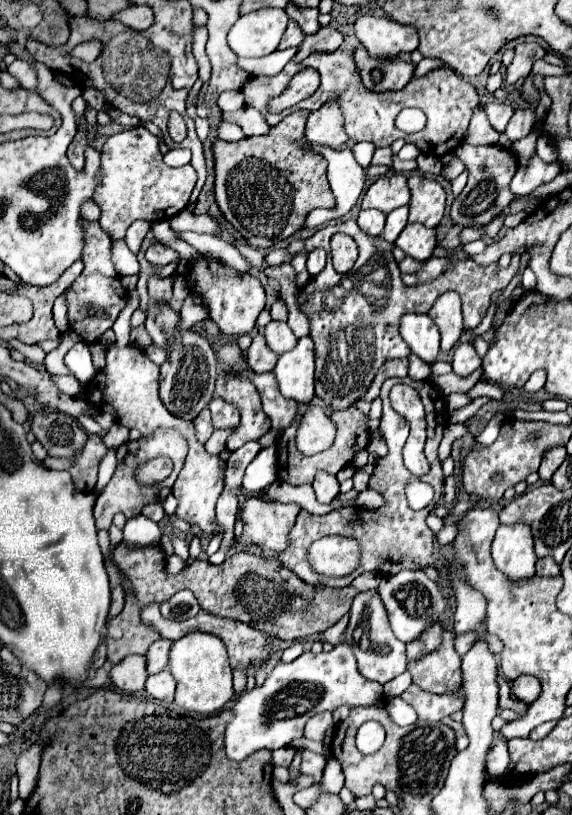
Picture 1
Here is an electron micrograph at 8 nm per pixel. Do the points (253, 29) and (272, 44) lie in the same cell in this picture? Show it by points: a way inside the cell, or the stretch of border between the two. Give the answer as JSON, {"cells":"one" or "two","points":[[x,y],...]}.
{"cells":"one","points":[[260,36]]}

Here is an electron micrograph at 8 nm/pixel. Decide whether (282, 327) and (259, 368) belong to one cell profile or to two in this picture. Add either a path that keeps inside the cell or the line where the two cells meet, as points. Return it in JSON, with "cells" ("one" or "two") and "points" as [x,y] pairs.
{"cells":"two","points":[[263,334],[264,338],[266,339],[266,344],[268,344],[268,346],[274,352],[276,352],[276,354],[279,355]]}

